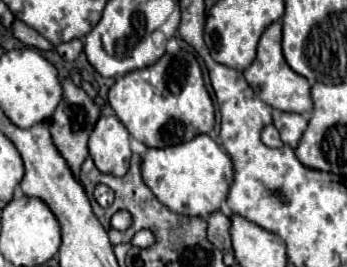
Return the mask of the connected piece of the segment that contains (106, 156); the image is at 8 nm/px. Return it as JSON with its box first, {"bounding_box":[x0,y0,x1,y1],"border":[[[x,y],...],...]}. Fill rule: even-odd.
{"bounding_box":[89,116,131,176],"border":[[[101,116],[89,136],[89,154],[99,172],[125,176],[131,160],[127,128],[115,116]]]}

